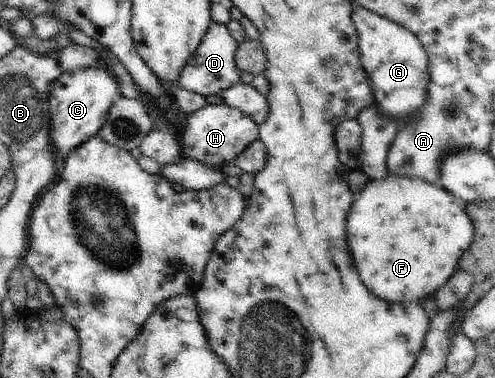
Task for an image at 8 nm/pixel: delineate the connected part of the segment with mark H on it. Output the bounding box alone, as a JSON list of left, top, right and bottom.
[180,104,259,170]

